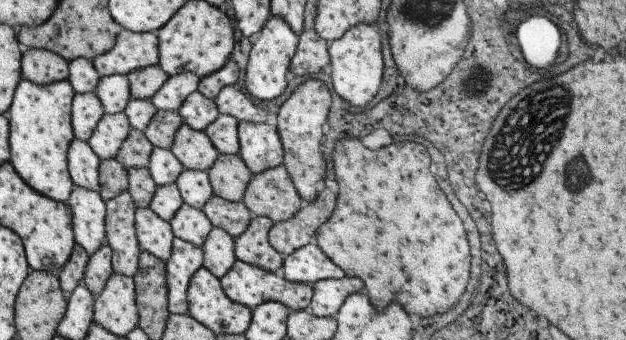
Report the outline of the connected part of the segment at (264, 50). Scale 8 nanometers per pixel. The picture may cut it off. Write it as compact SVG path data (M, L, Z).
M272 16L263 26L257 42L252 45L245 76L245 86L255 98L270 101L283 94L287 88L287 72L298 46L298 34L295 33L283 17Z

